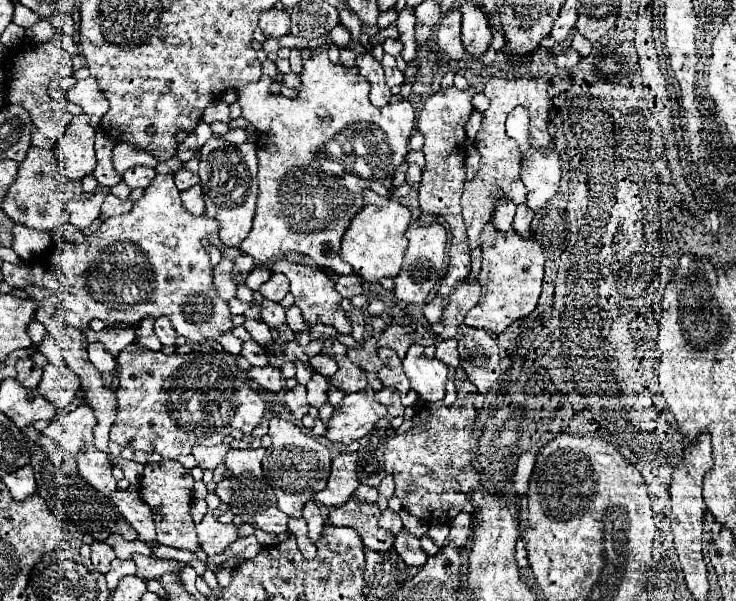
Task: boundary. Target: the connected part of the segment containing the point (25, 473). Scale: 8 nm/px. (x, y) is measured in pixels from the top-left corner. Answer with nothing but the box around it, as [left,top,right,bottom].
[2,465,36,501]

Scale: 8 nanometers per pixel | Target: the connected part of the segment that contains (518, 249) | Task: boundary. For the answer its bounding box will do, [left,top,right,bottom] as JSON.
[464,223,546,333]

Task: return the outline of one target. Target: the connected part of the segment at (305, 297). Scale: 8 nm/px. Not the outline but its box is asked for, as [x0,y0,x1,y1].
[272,259,352,333]

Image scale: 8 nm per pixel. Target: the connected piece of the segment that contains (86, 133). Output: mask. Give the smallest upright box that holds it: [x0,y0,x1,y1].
[53,113,96,179]

